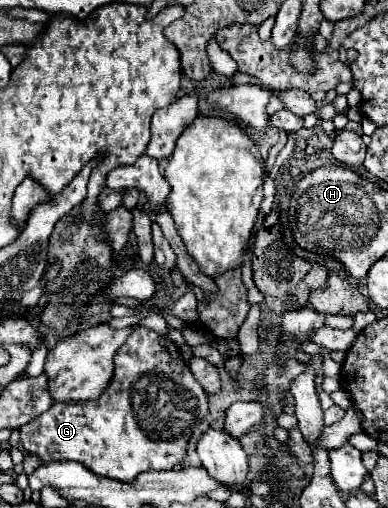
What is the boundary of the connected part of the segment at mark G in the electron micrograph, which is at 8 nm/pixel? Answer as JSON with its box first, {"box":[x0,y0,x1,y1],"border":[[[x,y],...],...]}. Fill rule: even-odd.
{"box":[20,327,208,481],"border":[[[136,327],[126,343],[116,351],[114,377],[96,401],[68,401],[54,403],[48,413],[32,419],[20,429],[22,447],[28,453],[36,453],[42,463],[50,461],[80,461],[92,473],[110,477],[116,481],[132,481],[138,473],[148,469],[172,469],[186,455],[186,443],[192,429],[208,413],[206,391],[192,377],[188,365],[180,357],[180,349],[152,329]]]}

